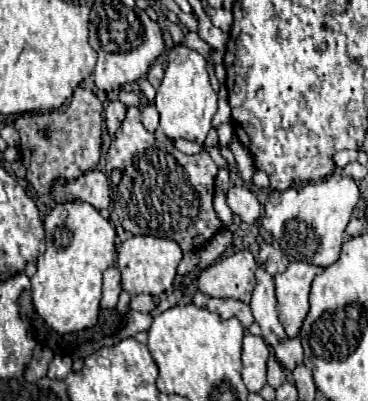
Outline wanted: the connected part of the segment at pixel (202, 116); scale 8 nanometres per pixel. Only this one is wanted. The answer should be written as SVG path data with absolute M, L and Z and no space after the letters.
M176 45L168 53L168 67L158 87L154 105L160 113L160 129L168 139L182 137L188 141L204 143L212 127L212 117L218 111L218 105L216 105L216 91L212 89L210 75L206 69L206 59L198 51L186 45Z

